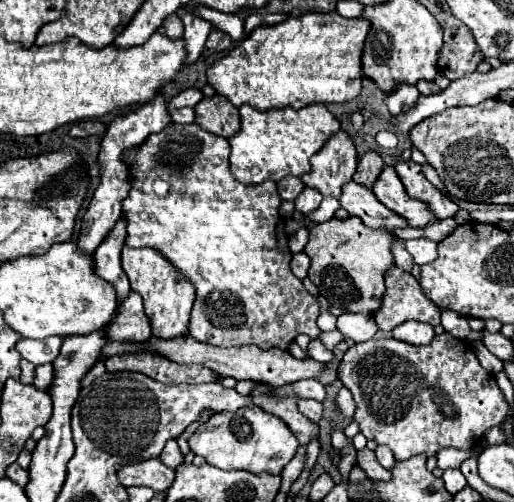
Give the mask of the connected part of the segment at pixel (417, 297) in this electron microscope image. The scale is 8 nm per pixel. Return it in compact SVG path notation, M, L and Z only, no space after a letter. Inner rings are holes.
M393 265L387 269L385 285L387 289L383 295L383 303L377 313L373 313L379 329L393 331L393 327L409 319L429 323L433 327L439 325L439 309L433 307L433 303L423 295L417 279L411 273Z

